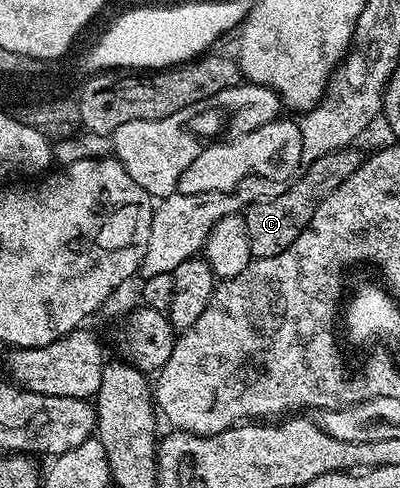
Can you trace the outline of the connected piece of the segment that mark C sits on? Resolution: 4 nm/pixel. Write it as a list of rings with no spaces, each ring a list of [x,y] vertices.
[[[352,145],[342,147],[336,151],[325,153],[321,157],[310,160],[302,168],[301,174],[294,181],[289,182],[276,195],[271,195],[268,199],[259,199],[251,208],[246,208],[243,220],[245,229],[249,229],[249,249],[252,259],[264,259],[265,257],[277,257],[277,253],[285,253],[297,237],[309,225],[313,213],[317,213],[317,205],[341,185],[363,163],[364,152],[358,151],[358,146]]]

